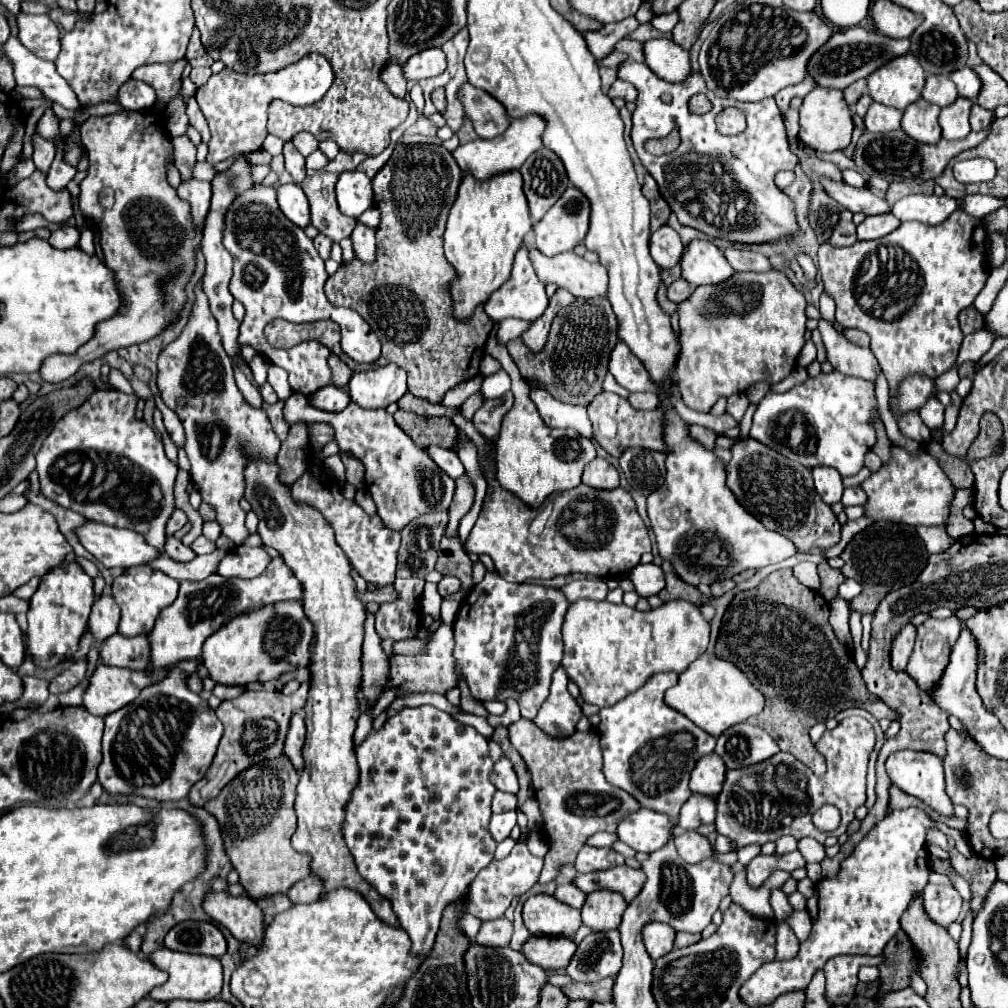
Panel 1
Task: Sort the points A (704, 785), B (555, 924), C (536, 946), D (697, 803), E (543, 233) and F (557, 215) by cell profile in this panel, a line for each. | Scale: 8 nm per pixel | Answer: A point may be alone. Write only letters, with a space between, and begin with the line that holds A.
A
B
C
D
E F

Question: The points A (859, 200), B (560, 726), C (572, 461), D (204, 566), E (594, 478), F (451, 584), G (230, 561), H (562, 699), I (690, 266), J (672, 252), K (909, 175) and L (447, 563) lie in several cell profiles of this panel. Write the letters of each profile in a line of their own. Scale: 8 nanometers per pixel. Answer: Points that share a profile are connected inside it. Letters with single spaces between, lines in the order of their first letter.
A
B H
C
D
E
F
G
I
J
K
L

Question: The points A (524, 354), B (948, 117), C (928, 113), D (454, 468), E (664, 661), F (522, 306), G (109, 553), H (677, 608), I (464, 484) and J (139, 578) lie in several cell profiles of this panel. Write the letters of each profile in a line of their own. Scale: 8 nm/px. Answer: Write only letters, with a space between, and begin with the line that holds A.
A
B
C
D
E H
F
G
I
J

